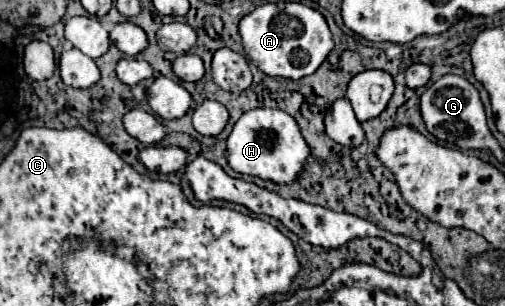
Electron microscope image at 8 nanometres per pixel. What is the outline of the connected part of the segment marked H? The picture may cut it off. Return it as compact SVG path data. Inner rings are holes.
M256 108L248 110L240 116L240 120L234 124L228 140L226 140L226 160L230 168L244 176L258 176L262 180L270 180L274 184L292 184L300 174L304 172L304 162L308 162L308 142L304 142L304 136L296 124L296 120L286 114L284 110L274 108ZM264 132L274 134L274 144L270 136Z

